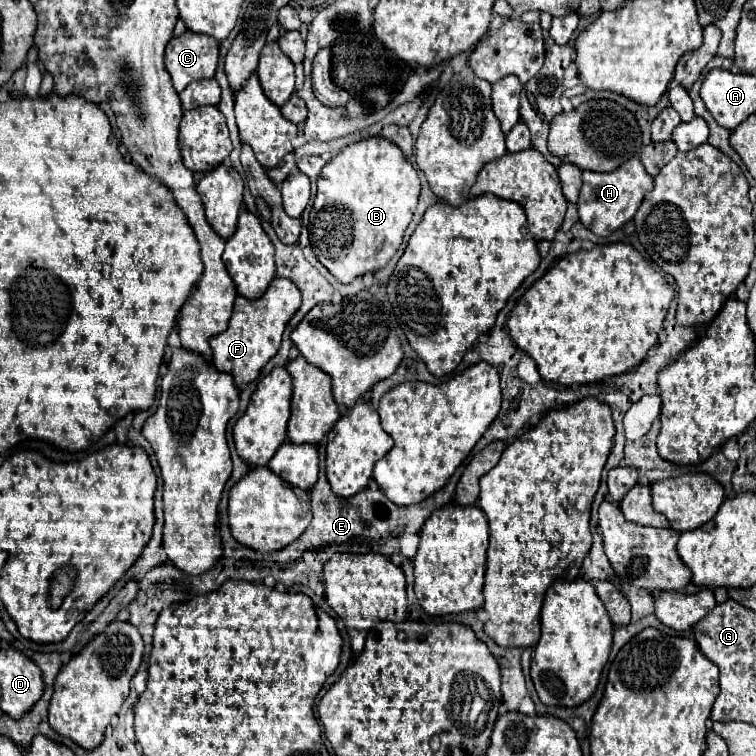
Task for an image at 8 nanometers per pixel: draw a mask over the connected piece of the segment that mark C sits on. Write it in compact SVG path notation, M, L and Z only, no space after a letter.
M186 31L166 45L166 69L180 93L198 79L212 79L218 63L218 41L210 35Z

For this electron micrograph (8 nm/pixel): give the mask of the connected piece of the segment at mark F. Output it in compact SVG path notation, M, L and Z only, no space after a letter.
M276 277L260 299L250 301L244 297L236 297L228 329L210 339L214 367L220 369L222 373L230 373L238 387L252 383L260 375L262 367L276 355L284 327L298 311L298 307L300 307L298 287L290 279L282 277Z

